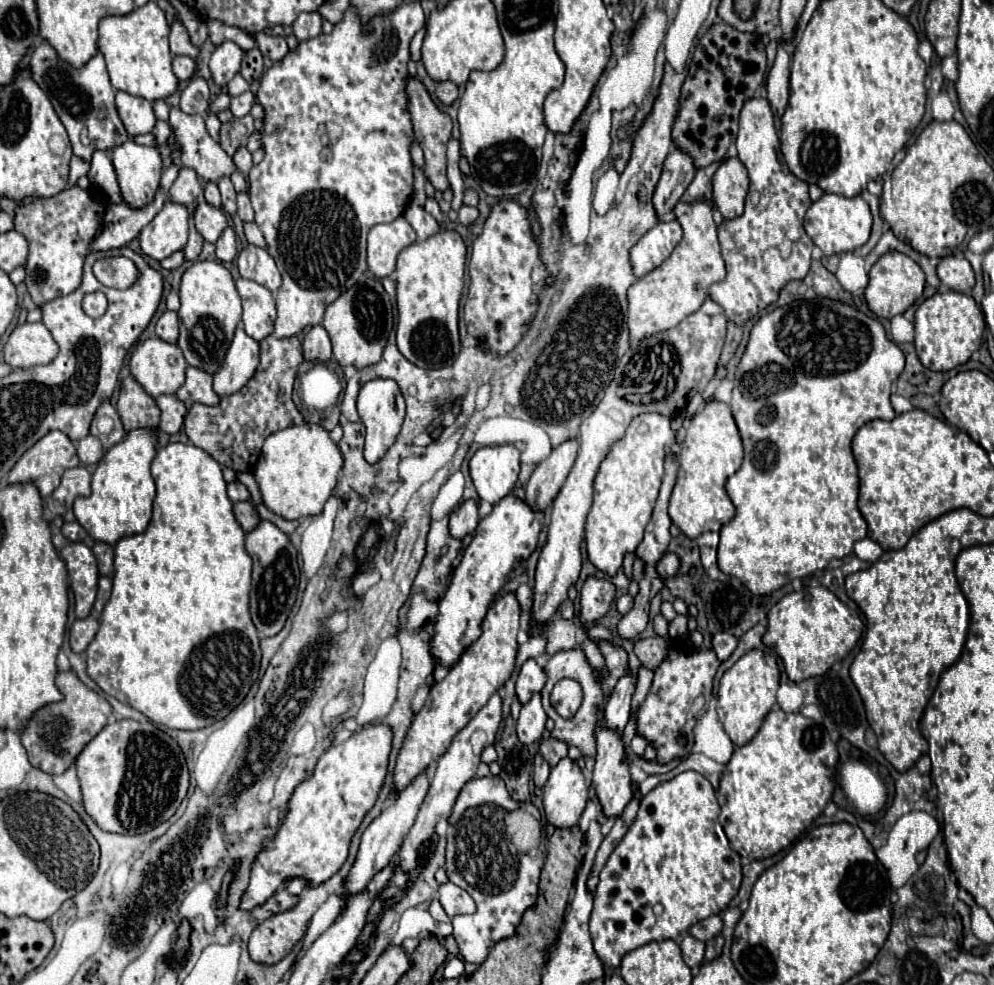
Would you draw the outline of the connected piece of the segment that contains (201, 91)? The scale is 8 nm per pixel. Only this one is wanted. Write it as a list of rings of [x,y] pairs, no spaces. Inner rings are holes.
[[[194,77],[180,95],[180,109],[188,115],[204,115],[210,107],[208,83],[202,77]]]

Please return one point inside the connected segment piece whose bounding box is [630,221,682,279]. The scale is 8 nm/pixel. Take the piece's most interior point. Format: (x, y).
(657, 244)

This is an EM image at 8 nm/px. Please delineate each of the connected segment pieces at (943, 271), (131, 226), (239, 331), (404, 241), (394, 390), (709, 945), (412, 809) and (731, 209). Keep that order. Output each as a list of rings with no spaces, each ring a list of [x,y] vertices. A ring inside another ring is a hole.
[[[962,255],[942,257],[936,271],[944,287],[948,287],[950,291],[970,295],[974,287],[974,271],[972,271],[972,265]]]
[[[108,205],[104,213],[104,227],[94,237],[90,249],[92,251],[110,251],[126,247],[132,239],[138,237],[140,229],[146,227],[156,215],[154,207],[144,207],[140,211],[132,211],[130,207]]]
[[[244,325],[236,327],[232,345],[224,357],[224,367],[214,375],[214,391],[220,397],[236,393],[252,375],[260,363],[260,345],[246,335]]]
[[[400,217],[392,223],[374,225],[368,233],[368,269],[378,279],[390,277],[396,269],[398,253],[416,241],[410,223]]]
[[[372,379],[368,381],[360,393],[358,393],[358,415],[362,423],[366,425],[366,445],[364,445],[364,457],[368,463],[376,463],[384,457],[388,447],[396,441],[396,435],[400,433],[402,421],[404,421],[404,397],[400,393],[400,387],[392,379]]]
[[[716,935],[716,939],[706,941],[706,957],[704,957],[704,959],[706,959],[706,961],[716,959],[716,955],[720,955],[722,947],[724,947],[724,939],[722,939],[722,935]]]
[[[422,771],[414,777],[414,781],[410,785],[406,785],[400,793],[398,793],[398,799],[394,801],[394,805],[386,807],[370,825],[368,829],[364,831],[362,835],[362,843],[360,843],[360,849],[358,849],[358,857],[356,857],[356,863],[346,879],[346,891],[348,895],[354,895],[358,891],[362,891],[368,881],[372,879],[372,875],[376,871],[380,871],[382,867],[386,867],[388,863],[392,863],[394,855],[398,853],[402,841],[404,841],[404,835],[412,829],[412,823],[418,815],[418,809],[420,809],[420,803],[424,801],[426,793],[428,793],[428,787],[430,787],[430,779],[428,779],[428,771]]]
[[[732,157],[724,159],[714,175],[714,205],[722,217],[736,219],[744,213],[744,199],[748,195],[748,173],[744,165]]]

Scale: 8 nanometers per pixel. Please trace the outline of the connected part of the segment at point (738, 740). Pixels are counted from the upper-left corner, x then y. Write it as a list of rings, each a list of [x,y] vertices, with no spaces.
[[[748,651],[720,679],[718,687],[718,719],[734,745],[746,745],[760,729],[764,717],[776,703],[780,683],[780,667],[776,657],[766,651]]]

